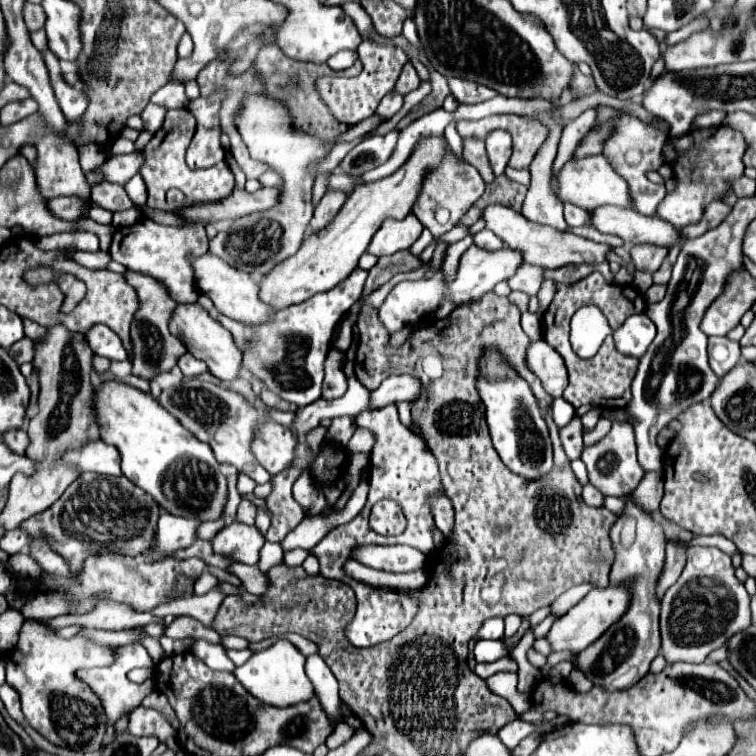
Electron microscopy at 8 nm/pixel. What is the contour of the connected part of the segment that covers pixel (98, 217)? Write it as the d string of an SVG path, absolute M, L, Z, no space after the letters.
M93 206L91 210L89 210L89 218L93 218L95 222L99 222L99 224L111 224L111 212L109 210L103 210L103 208L99 208L99 206Z

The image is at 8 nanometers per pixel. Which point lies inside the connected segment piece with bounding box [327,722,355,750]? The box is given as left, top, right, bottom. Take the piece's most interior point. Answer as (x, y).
(343, 732)

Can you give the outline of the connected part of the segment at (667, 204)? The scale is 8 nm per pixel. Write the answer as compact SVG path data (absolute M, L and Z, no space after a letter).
M729 126L697 128L679 138L669 138L661 156L673 168L675 188L663 198L657 214L663 216L663 220L671 220L677 228L697 224L703 218L705 208L713 200L723 200L731 192L733 182L743 176L745 150L747 142L743 134Z

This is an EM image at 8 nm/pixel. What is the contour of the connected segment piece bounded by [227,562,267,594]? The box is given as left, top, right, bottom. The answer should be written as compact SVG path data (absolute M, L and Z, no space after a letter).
M233 562L227 572L231 572L231 574L243 580L245 590L251 592L251 594L259 594L259 592L263 592L263 588L267 586L267 584L265 584L265 582L267 582L267 580L265 580L265 574L263 574L263 572L257 572L257 566Z

